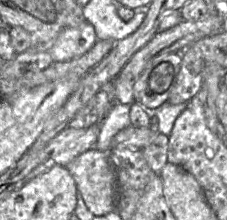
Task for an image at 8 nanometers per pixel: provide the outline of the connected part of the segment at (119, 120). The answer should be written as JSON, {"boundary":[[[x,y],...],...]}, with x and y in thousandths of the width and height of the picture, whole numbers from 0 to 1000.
{"boundary":[[[493,468],[485,495],[436,559],[441,605],[419,677],[454,691],[489,686],[502,618],[524,595],[581,568],[573,491],[573,473]]]}

